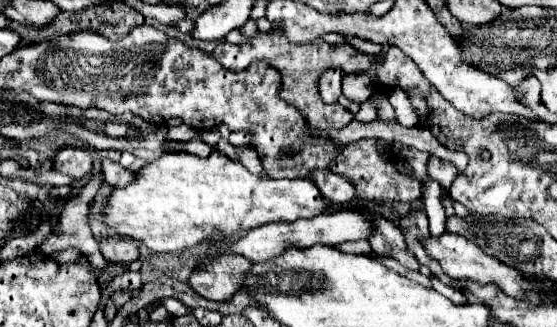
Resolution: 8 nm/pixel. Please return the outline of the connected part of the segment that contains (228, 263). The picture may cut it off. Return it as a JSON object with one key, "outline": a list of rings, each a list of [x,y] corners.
{"outline":[[[227,254],[205,258],[201,266],[189,276],[189,284],[203,298],[225,302],[243,288],[243,280],[249,270],[251,262],[243,260],[243,256]]]}

